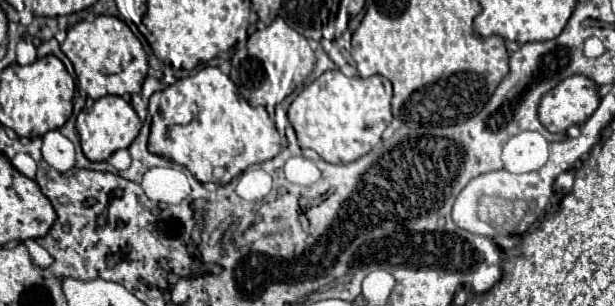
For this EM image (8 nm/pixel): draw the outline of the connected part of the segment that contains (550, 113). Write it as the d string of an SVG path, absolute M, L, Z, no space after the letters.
M575 74L541 98L539 120L549 132L565 132L571 124L583 124L599 108L599 102L597 84Z

